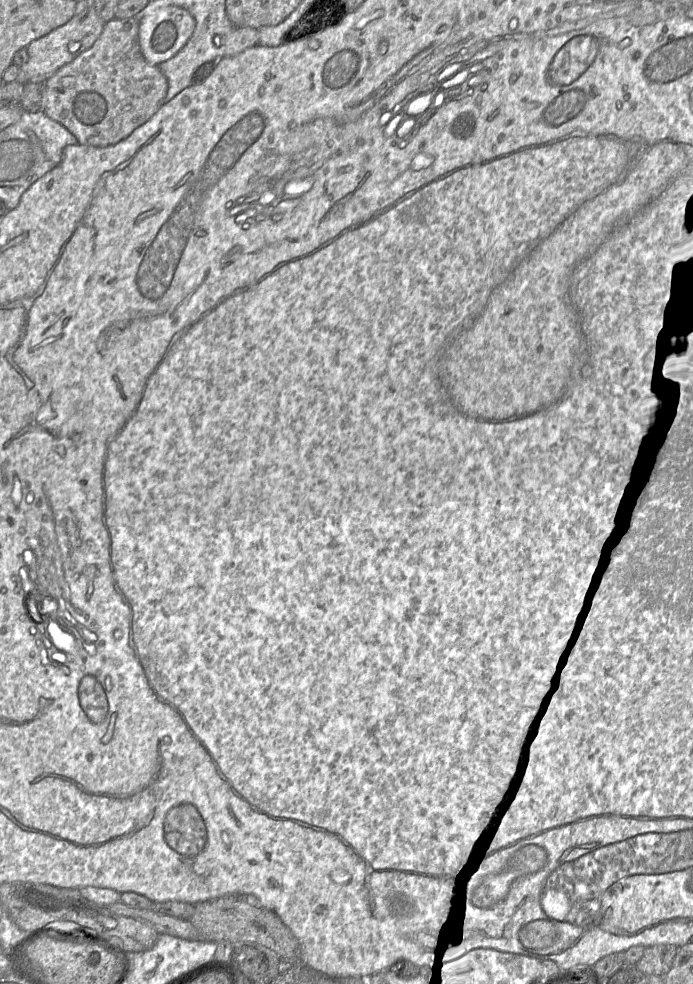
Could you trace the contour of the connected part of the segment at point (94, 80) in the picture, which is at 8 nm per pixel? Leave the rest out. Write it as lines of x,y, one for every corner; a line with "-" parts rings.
114,18
105,23
100,37
91,48
79,54
72,62
66,64
50,76
43,83
42,111
52,120
63,125
78,140
79,144
95,147
105,147
118,143
129,136
136,128
147,122
163,105
168,91
168,82
158,66
152,65
144,58
139,44
139,21
136,18
117,19

